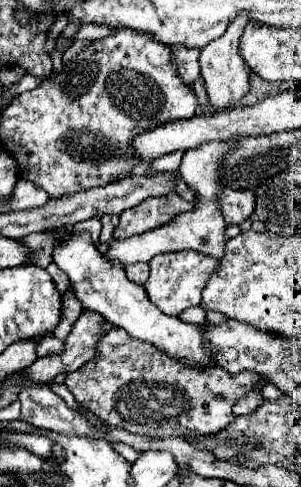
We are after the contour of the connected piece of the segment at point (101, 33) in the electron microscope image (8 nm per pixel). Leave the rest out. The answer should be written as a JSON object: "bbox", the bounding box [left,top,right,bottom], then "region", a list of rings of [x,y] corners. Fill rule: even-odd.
{"bbox":[71,25,116,45],"region":[[[84,25],[71,39],[71,45],[76,41],[94,41],[100,37],[108,37],[108,33],[116,33],[116,27],[96,27],[96,25]]]}

